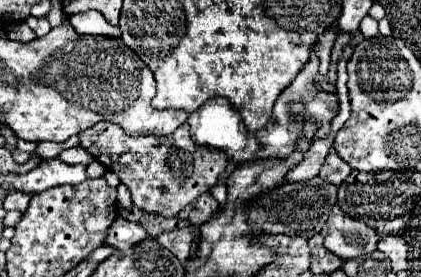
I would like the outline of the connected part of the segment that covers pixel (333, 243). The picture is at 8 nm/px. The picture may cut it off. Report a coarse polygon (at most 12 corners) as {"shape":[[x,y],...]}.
{"shape":[[338,205],[326,221],[324,247],[342,261],[376,251],[372,227]]}

